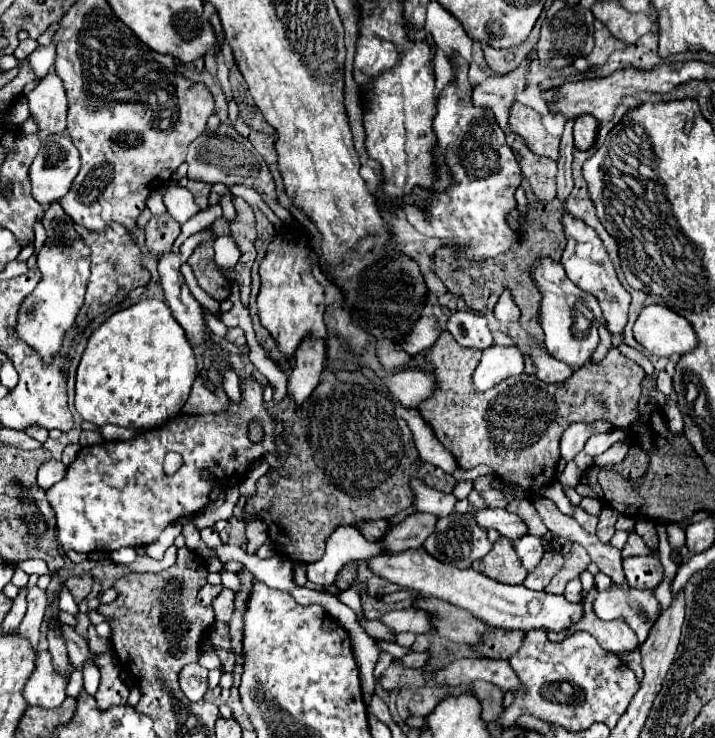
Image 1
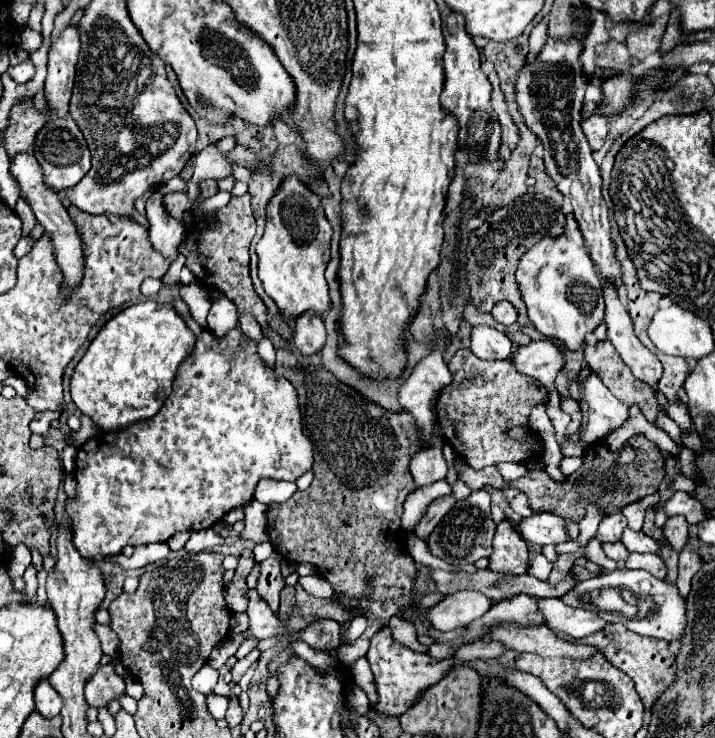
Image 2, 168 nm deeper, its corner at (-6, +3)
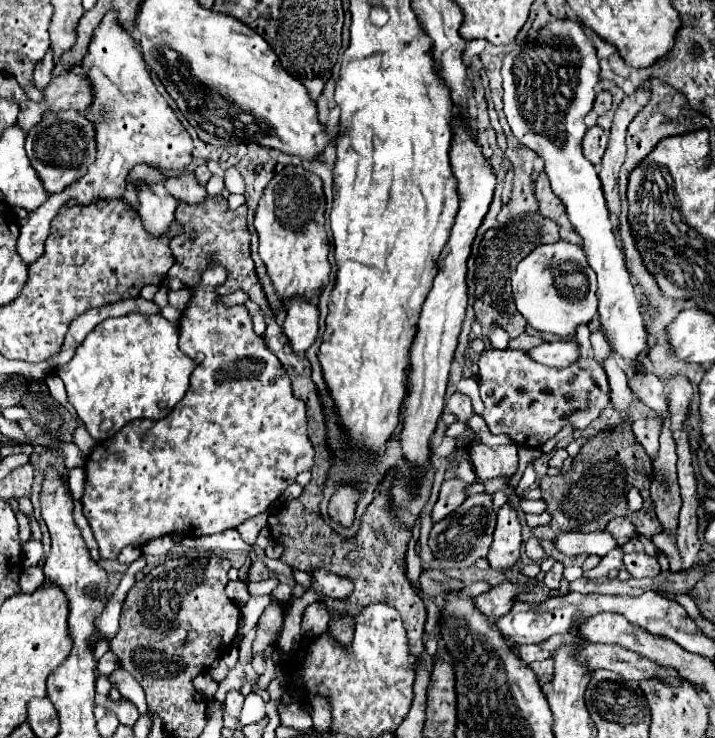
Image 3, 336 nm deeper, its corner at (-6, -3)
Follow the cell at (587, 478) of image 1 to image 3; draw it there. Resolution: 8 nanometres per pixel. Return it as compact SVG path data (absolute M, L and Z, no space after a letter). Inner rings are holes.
M626 418L614 434L592 438L574 458L572 468L568 472L560 472L556 476L544 476L540 480L542 500L548 504L546 512L552 516L552 520L544 526L532 528L532 534L536 538L554 540L556 530L566 530L566 532L604 530L604 526L616 516L628 518L636 526L636 530L646 538L652 538L654 534L662 532L662 526L654 512L654 502L650 500L652 460L648 458L640 442L636 442L630 430L630 422L632 420ZM634 486L642 492L642 498L644 498L644 506L636 512L628 508L628 498L626 498L628 490Z

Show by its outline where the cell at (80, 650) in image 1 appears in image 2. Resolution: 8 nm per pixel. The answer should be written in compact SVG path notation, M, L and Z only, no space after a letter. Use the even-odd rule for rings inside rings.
M118 660L100 666L92 682L86 684L86 700L94 708L106 708L112 700L118 700L126 690L124 680L114 672L114 662Z

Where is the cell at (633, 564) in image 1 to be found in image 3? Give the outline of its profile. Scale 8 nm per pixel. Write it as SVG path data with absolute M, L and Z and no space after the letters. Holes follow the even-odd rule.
M632 552L624 556L624 568L630 572L632 578L656 578L660 574L660 564L656 558L644 552Z

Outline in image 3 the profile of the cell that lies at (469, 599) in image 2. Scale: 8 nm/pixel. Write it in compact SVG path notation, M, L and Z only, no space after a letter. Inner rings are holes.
M502 582L500 586L492 588L486 594L480 594L474 598L474 606L480 610L480 614L484 614L488 620L496 620L500 616L504 616L510 606L512 606L512 598L516 598L518 592L518 584L510 584L510 582Z

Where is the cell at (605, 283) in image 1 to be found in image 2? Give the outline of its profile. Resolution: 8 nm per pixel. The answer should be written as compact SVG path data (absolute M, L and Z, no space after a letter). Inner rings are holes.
M604 284L604 298L606 298L604 324L608 326L606 332L608 340L616 346L620 358L638 380L656 386L658 380L662 378L660 360L636 338L632 330L632 318L624 308L620 296L616 294L616 288L608 288L608 284Z

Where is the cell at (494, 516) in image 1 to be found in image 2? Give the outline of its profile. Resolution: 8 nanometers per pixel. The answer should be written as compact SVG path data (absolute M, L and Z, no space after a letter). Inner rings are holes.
M550 512L542 514L532 514L520 522L520 534L526 542L536 542L536 544L562 544L568 542L568 530L566 522Z

